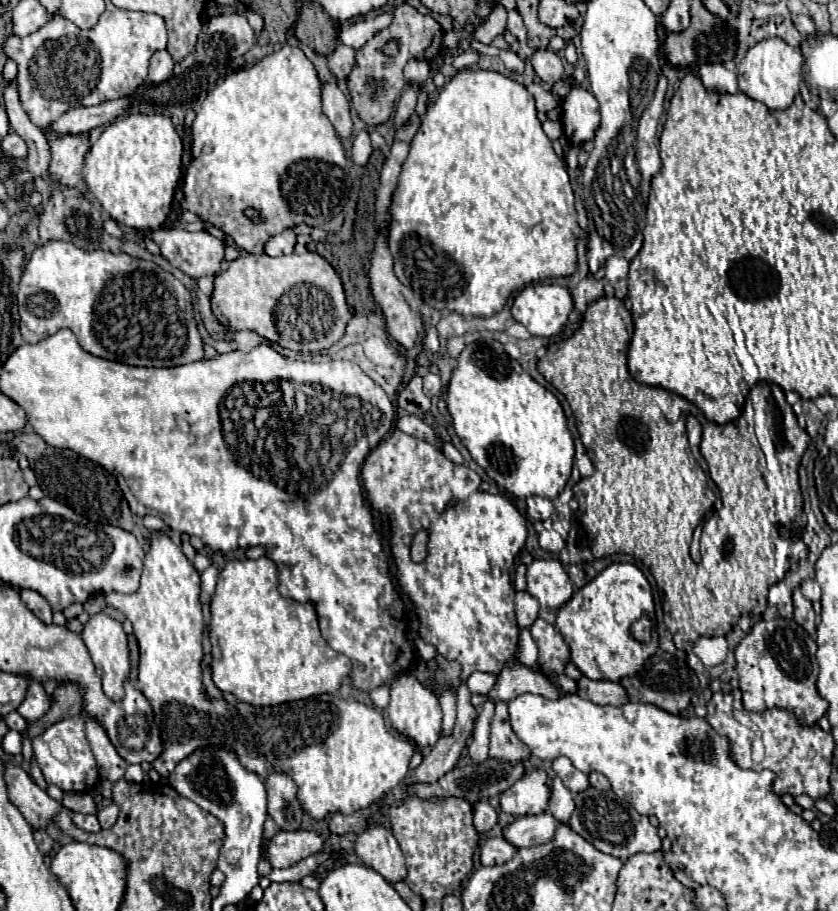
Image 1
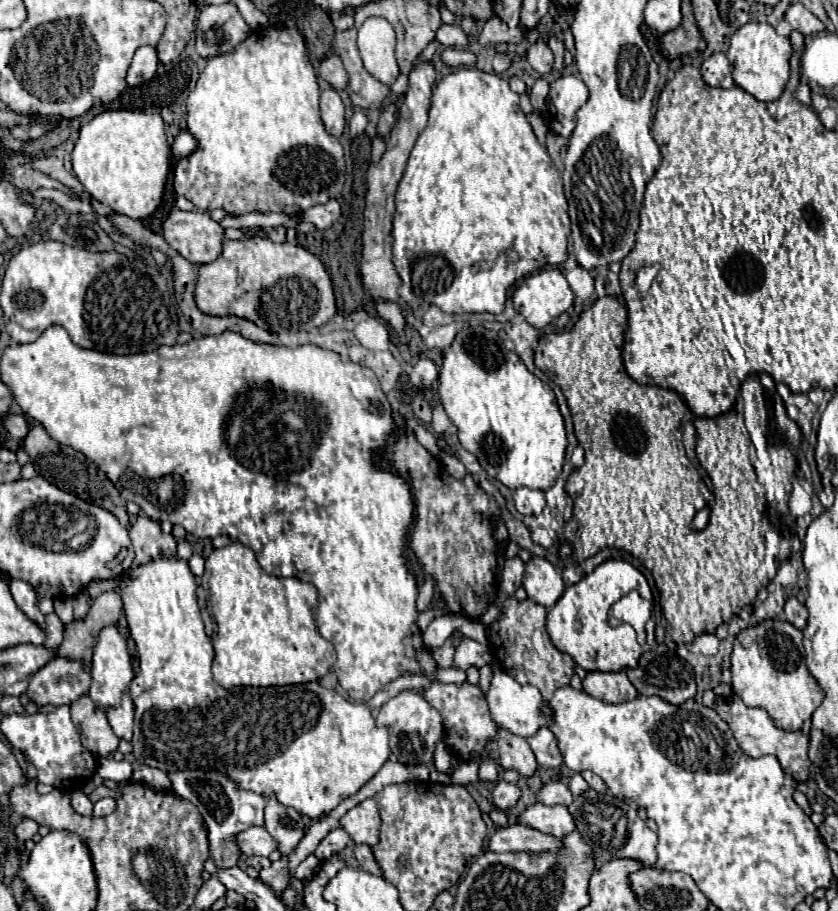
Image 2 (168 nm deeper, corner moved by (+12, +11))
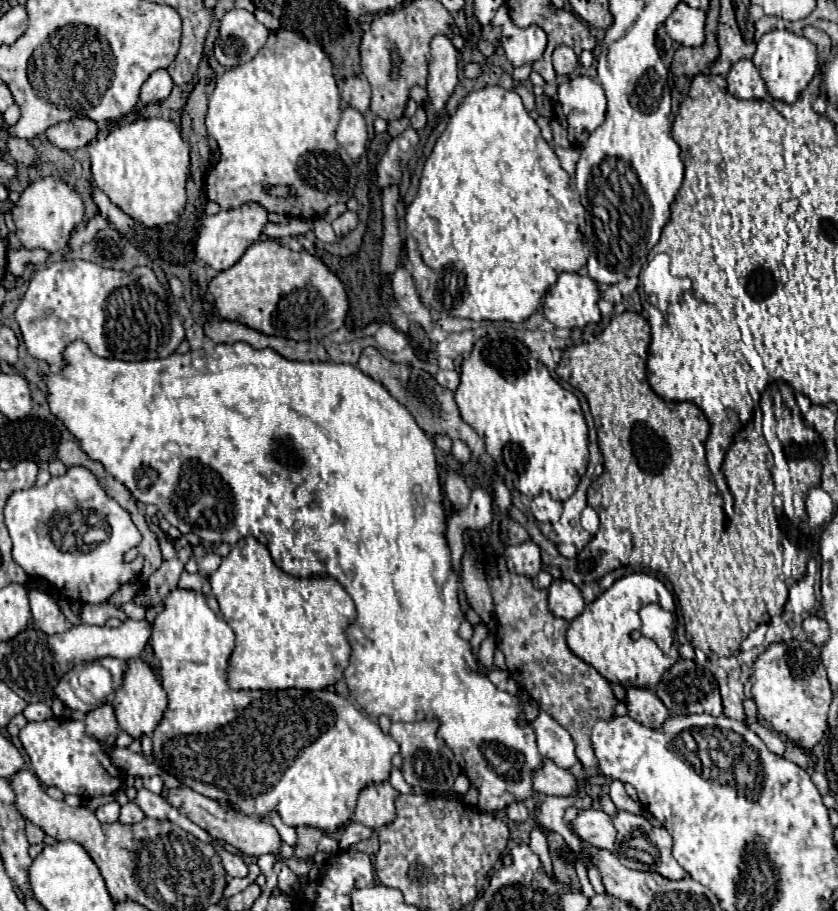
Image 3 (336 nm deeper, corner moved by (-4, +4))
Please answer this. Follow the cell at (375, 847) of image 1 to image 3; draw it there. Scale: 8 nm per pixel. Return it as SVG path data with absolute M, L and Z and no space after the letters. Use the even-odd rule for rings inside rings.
M390 782L368 784L360 790L354 820L366 824L372 830L380 830L382 826L390 824L396 818L394 800L400 794L390 786Z

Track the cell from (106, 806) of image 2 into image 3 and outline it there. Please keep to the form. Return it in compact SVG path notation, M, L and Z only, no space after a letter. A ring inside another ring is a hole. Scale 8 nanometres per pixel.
M128 802L126 806L122 806L122 812L120 812L122 824L134 824L134 822L140 822L140 820L144 820L144 812L140 810L138 804Z

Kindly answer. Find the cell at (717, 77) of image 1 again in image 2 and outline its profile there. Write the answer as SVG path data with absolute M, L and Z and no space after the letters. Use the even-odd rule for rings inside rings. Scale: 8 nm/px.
M724 53L710 55L702 63L700 73L702 73L704 83L710 85L710 87L730 87L730 85L734 85L734 81L732 81L732 69L730 69L730 63L728 63Z

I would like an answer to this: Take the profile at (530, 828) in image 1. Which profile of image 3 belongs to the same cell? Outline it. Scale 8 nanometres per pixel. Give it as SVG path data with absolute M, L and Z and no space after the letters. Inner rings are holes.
M600 808L580 812L578 818L574 820L574 834L578 834L580 838L588 840L598 848L608 848L608 850L614 848L616 840L616 828L610 816Z

